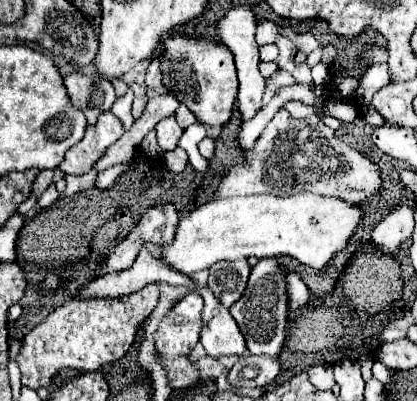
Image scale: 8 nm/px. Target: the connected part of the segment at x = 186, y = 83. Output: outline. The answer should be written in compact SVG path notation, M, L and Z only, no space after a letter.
M170 37L166 39L166 53L162 57L164 85L172 95L176 95L188 109L196 115L202 125L222 127L230 121L234 101L238 95L238 79L232 53L226 45L206 43L206 41L190 41L186 37Z

